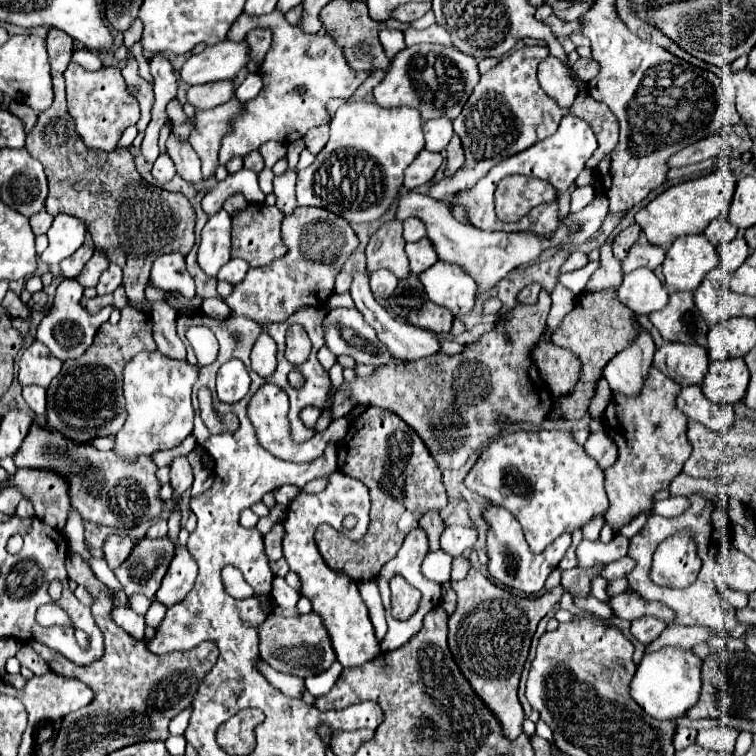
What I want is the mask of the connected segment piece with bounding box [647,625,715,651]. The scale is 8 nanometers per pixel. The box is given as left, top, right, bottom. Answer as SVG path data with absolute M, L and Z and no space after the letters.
M669 625L659 639L647 645L647 651L657 651L667 645L679 645L679 647L695 647L701 643L707 643L715 633L709 627L681 627L681 625Z

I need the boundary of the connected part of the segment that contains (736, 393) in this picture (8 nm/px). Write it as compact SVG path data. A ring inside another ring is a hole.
M743 359L711 361L701 383L705 397L713 403L737 403L745 397L749 385L749 369Z

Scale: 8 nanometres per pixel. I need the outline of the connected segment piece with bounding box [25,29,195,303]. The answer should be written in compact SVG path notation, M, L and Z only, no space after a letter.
M51 29L47 35L49 65L53 77L53 103L39 113L35 127L29 131L25 149L43 163L49 181L49 195L45 209L55 217L57 213L73 213L89 223L89 233L97 249L107 253L107 259L123 269L123 287L131 303L143 303L145 281L149 267L165 253L179 251L187 255L193 247L195 211L185 195L165 191L147 183L135 169L133 157L123 151L89 151L73 131L73 121L65 103L63 71L73 53L73 41L63 31Z

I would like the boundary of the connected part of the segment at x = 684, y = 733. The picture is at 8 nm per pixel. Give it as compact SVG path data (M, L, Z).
M677 727L675 731L675 749L685 749L687 745L691 745L695 741L697 731L695 729L685 729L685 727Z

